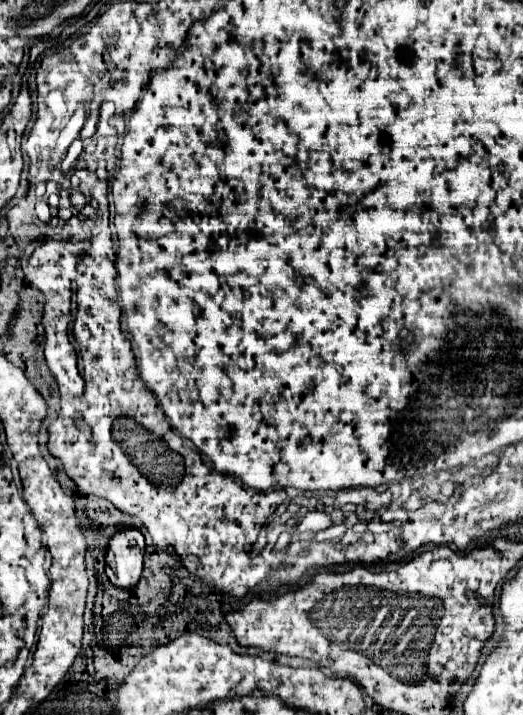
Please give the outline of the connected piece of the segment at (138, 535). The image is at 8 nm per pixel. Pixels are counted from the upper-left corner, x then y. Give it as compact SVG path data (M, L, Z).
M124 526L108 542L106 576L114 586L130 588L140 580L144 558L144 536L138 528Z

